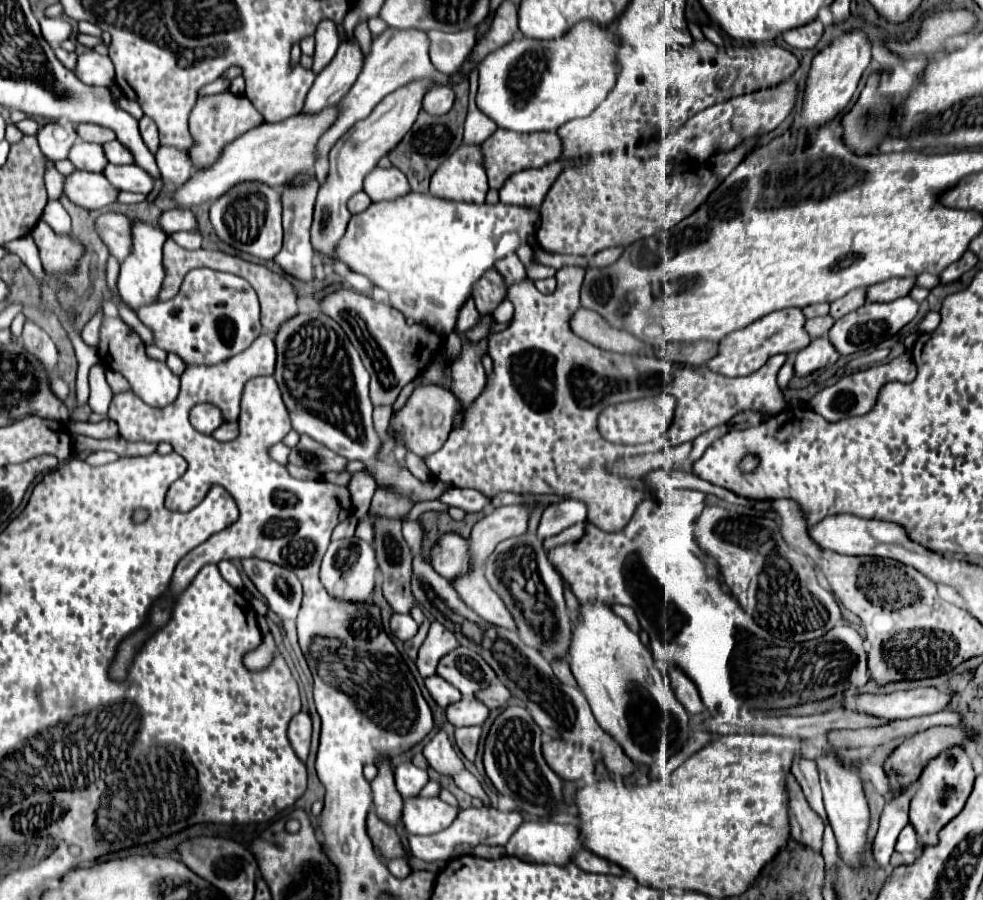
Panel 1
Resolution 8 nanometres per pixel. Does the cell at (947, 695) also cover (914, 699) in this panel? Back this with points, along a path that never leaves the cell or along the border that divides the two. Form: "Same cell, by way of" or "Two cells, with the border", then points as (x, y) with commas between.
Same cell, by way of (945, 697)

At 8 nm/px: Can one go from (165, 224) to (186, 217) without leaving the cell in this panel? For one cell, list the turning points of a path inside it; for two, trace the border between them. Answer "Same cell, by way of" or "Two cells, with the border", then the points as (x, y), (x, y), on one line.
Same cell, by way of (176, 222)

